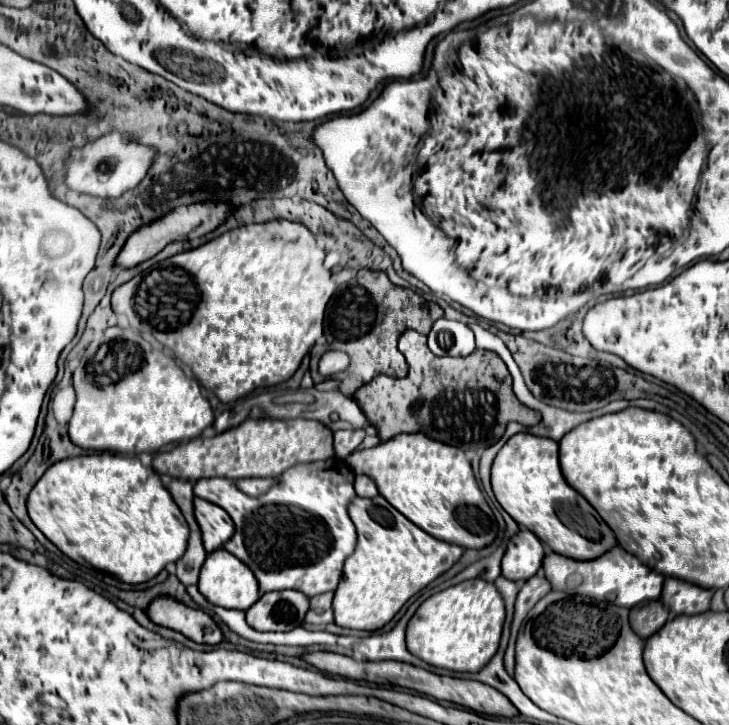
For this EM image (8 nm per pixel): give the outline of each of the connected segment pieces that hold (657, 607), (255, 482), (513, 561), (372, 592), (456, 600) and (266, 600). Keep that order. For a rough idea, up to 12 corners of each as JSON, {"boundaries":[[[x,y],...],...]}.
{"boundaries":[[[660,600],[630,610],[632,630],[650,638],[668,618]],[[245,478],[236,481],[250,496],[267,492],[278,478]],[[522,528],[502,558],[502,576],[524,582],[538,572],[544,544]],[[356,496],[358,544],[334,622],[380,630],[464,552],[382,496]],[[466,580],[422,602],[408,650],[476,672],[498,652],[498,588]],[[268,592],[246,612],[264,632],[302,626],[310,598]]]}

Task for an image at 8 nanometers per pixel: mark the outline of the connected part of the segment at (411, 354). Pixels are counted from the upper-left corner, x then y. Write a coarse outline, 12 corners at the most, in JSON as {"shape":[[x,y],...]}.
{"shape":[[400,336],[404,378],[354,394],[380,442],[404,432],[468,456],[520,400],[490,350],[440,358]]}

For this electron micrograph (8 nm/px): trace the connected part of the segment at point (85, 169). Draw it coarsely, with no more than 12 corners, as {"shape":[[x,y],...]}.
{"shape":[[112,130],[72,148],[70,190],[114,200],[134,190],[158,150]]}

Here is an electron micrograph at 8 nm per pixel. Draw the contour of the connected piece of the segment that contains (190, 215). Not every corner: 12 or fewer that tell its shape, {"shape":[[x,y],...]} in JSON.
{"shape":[[184,206],[136,230],[116,256],[134,268],[224,222],[228,206]]}

